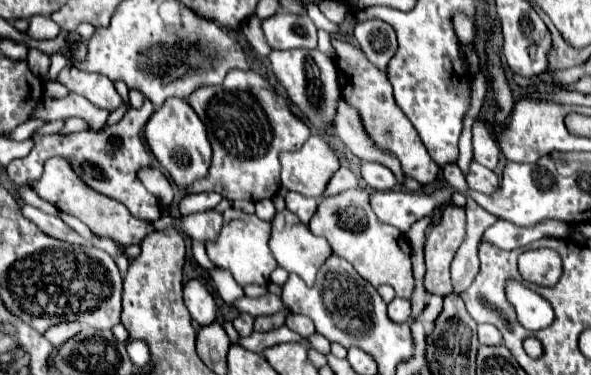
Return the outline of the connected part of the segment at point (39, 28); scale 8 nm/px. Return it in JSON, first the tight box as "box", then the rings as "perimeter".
{"box":[27,16,59,40],"perimeter":[[[33,16],[31,22],[29,22],[27,34],[33,36],[33,38],[39,38],[39,40],[45,40],[45,38],[49,38],[47,30],[51,30],[51,36],[59,34],[59,26],[51,18],[47,18],[47,16]]]}

